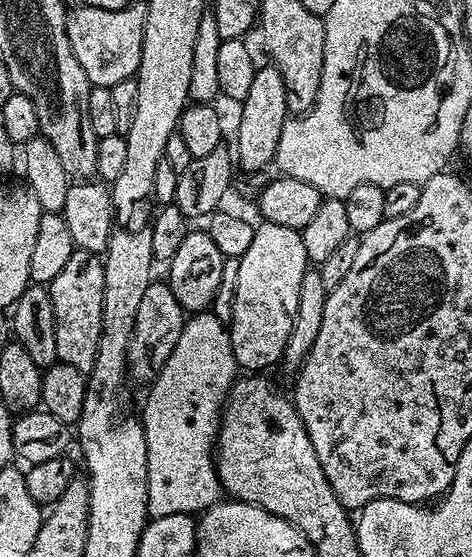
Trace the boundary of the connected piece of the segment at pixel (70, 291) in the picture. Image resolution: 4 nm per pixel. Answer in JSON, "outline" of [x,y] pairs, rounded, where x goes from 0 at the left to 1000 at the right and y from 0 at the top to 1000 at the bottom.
{"outline":[[[178,447],[146,458],[129,494],[104,508],[112,566],[121,587],[121,637],[146,659],[163,659],[178,673],[191,671],[206,645],[206,616],[214,609],[214,558],[222,537],[222,487],[218,461]]]}

